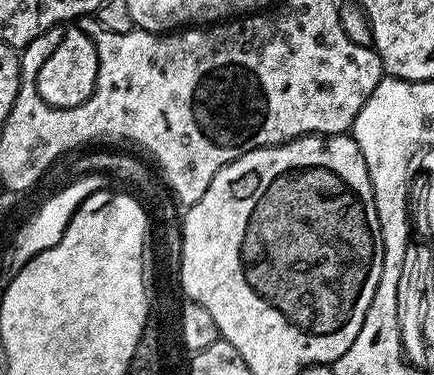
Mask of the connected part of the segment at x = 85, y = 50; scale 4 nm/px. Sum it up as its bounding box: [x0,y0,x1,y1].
[34,20,98,109]

